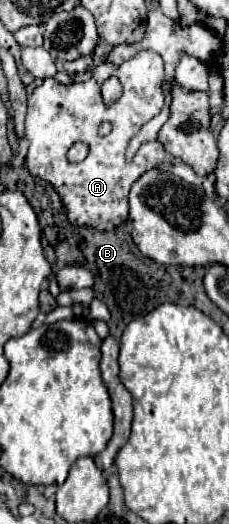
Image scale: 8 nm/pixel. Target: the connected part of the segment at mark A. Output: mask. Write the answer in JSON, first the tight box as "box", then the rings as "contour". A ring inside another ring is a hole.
{"box":[24,49,172,231],"contour":[[[148,49],[140,51],[120,65],[102,61],[98,67],[94,67],[92,77],[86,83],[62,85],[56,79],[44,79],[42,85],[38,85],[28,97],[24,137],[28,139],[30,147],[26,155],[26,167],[32,177],[40,177],[56,189],[64,203],[66,217],[74,227],[112,231],[114,227],[130,221],[128,195],[132,185],[146,171],[158,169],[162,163],[172,161],[172,157],[162,149],[158,141],[144,143],[134,157],[126,157],[126,147],[130,139],[140,131],[146,121],[158,115],[164,107],[164,95],[160,89],[162,81],[162,57]],[[110,77],[118,77],[124,91],[118,101],[106,105],[100,87]],[[106,119],[112,123],[112,131],[100,137],[98,127]],[[76,141],[82,141],[90,147],[90,153],[82,163],[70,163],[66,159],[66,151]]]}

